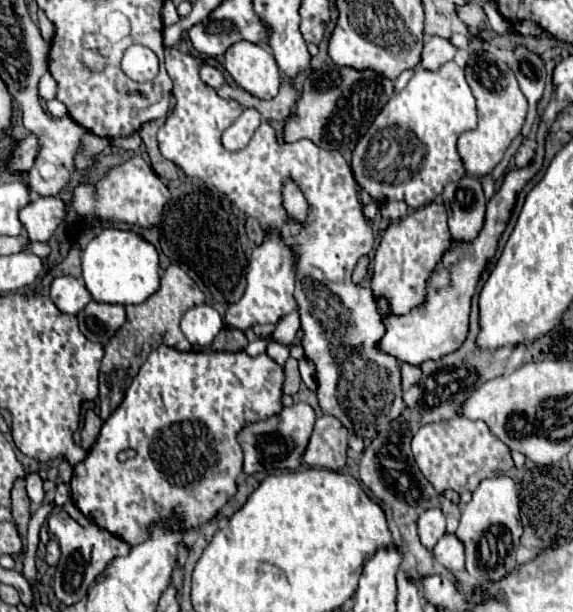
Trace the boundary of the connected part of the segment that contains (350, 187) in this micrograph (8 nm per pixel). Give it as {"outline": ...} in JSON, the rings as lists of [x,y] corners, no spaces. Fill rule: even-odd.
{"outline":[[[165,48],[165,66],[167,74],[173,80],[173,96],[175,108],[167,116],[165,124],[157,132],[159,150],[163,158],[177,164],[189,178],[203,180],[209,188],[217,188],[223,192],[241,212],[255,218],[263,230],[277,230],[285,246],[289,246],[295,254],[295,300],[301,310],[301,330],[303,330],[303,348],[307,360],[317,366],[317,398],[323,412],[341,420],[343,426],[349,428],[351,434],[359,438],[375,438],[377,430],[383,424],[395,420],[403,410],[403,392],[401,392],[401,374],[397,360],[393,356],[381,354],[375,344],[383,336],[385,328],[381,322],[381,314],[377,312],[373,292],[359,288],[351,282],[351,272],[357,260],[373,250],[373,230],[365,222],[361,212],[361,202],[357,196],[355,180],[347,160],[337,150],[325,150],[309,140],[299,142],[283,142],[277,138],[277,130],[269,120],[263,120],[257,134],[251,138],[249,146],[239,152],[229,152],[221,144],[223,132],[241,115],[242,107],[235,100],[225,100],[217,94],[215,88],[207,86],[199,78],[199,64],[193,56],[179,52],[177,48]],[[291,180],[303,192],[309,214],[305,222],[297,222],[289,218],[283,208],[283,184]]]}

